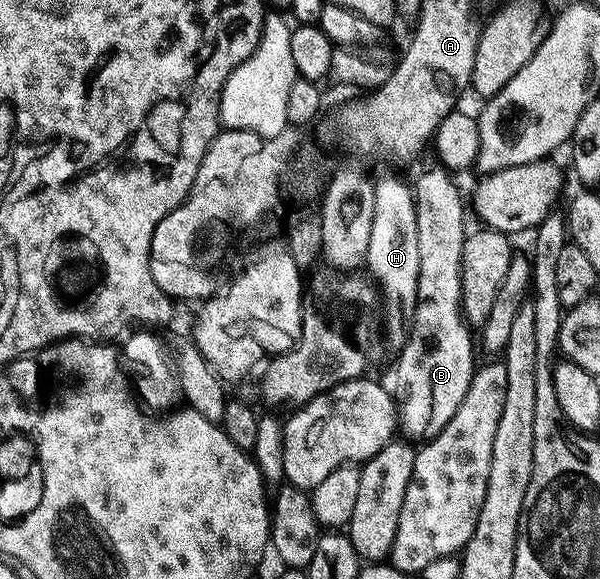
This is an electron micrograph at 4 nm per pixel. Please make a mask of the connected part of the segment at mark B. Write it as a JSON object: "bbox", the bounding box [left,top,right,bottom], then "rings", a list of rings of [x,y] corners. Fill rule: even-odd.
{"bbox":[387,164,475,440],"rings":[[[433,164],[411,182],[415,228],[419,228],[419,286],[405,343],[396,351],[393,379],[387,382],[397,402],[400,433],[409,440],[428,440],[445,427],[447,420],[455,416],[455,408],[463,404],[475,369],[475,334],[461,313],[461,256],[467,233],[467,206],[461,203],[453,178],[444,166]]]}

